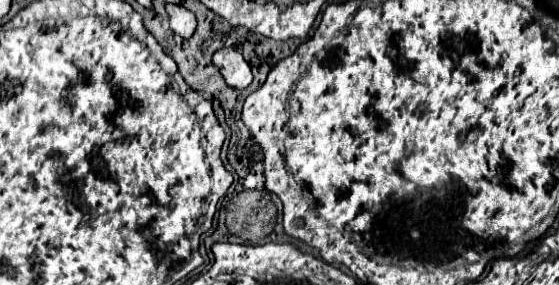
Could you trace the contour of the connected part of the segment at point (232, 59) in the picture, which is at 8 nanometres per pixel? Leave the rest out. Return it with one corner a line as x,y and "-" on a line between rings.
222,48
214,54
212,60
220,68
228,86
232,86
236,90
244,90
252,82
252,70
238,50

